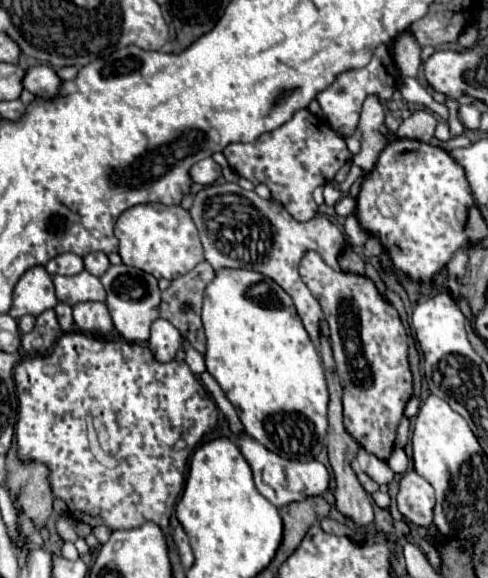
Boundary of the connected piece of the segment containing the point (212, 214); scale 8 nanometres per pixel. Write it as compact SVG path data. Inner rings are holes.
M231 182L211 184L199 190L189 214L199 230L205 260L215 270L251 268L273 278L293 298L297 314L309 338L313 340L313 344L319 344L323 310L299 276L299 262L305 252L313 250L323 258L323 262L327 262L327 266L343 272L337 262L341 250L345 248L345 238L339 228L323 216L315 216L309 222L297 222L279 202L265 200L255 192L247 192L239 184ZM245 254L249 254L249 260L245 260Z

